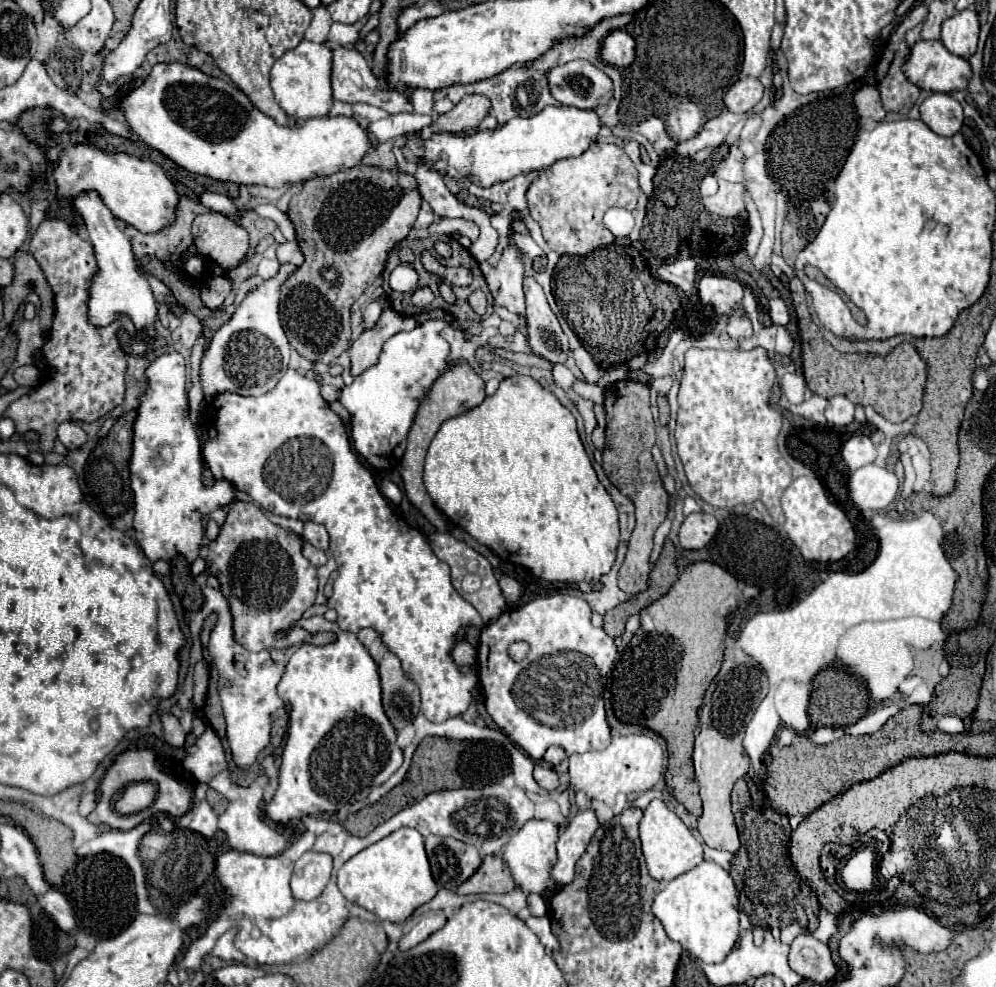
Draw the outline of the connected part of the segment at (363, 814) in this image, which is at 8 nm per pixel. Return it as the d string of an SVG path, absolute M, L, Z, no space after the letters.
M427 737L419 743L415 755L413 755L413 765L407 773L407 779L395 787L395 791L389 791L381 801L361 809L355 815L349 815L345 821L345 829L351 835L367 835L371 833L379 823L387 821L401 809L425 799L433 791L443 791L443 789L461 789L461 787L471 787L471 789L481 789L485 785L493 785L501 781L501 775L505 777L511 771L511 759L509 753L503 745L493 743L493 741L453 741L453 739L443 739L443 737Z

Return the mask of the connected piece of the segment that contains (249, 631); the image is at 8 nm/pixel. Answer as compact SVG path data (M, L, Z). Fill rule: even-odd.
M235 501L227 513L219 537L209 545L209 573L219 579L233 613L235 641L249 651L285 649L303 641L331 643L333 637L309 635L295 621L315 603L317 569L301 555L301 537L271 523L259 507ZM283 633L283 637L279 637Z

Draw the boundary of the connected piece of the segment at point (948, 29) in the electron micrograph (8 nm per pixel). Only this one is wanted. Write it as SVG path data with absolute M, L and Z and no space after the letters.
M973 9L959 11L943 21L941 41L949 49L949 53L969 59L977 51L977 39L979 39L979 19Z

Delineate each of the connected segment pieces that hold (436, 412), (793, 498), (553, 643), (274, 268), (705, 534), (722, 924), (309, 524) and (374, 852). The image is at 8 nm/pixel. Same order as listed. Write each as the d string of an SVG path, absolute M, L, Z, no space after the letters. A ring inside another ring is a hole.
M461 361L459 365L453 365L447 373L443 373L437 381L435 381L435 387L429 391L427 399L421 403L419 407L419 415L415 419L415 427L411 429L411 435L407 439L407 451L401 459L401 465L399 465L399 473L403 477L403 485L405 485L405 495L407 499L427 517L427 521L431 525L435 525L437 531L449 531L449 523L447 519L435 509L431 497L427 495L425 491L425 485L423 485L423 465L425 465L425 455L427 455L427 447L431 443L431 439L435 437L435 433L439 431L439 427L457 417L457 415L463 415L467 413L469 409L477 407L479 403L483 403L485 399L485 383L481 381L479 375L475 375L475 371L465 363Z
M797 477L783 493L785 531L805 561L839 561L855 549L855 531L841 507L831 501L820 479Z
M551 595L551 597L539 597L535 601L529 601L525 603L523 607L511 611L511 613L503 613L499 615L497 621L489 623L489 627L485 627L481 631L481 639L479 639L479 647L477 647L477 663L479 663L479 683L481 683L481 689L483 689L483 697L485 697L485 709L489 713L489 717L495 721L495 725L505 731L505 735L519 747L523 749L533 761L539 761L543 759L547 747L551 745L557 745L557 747L563 747L567 755L573 755L573 753L587 753L587 751L593 751L593 749L605 749L607 743L609 743L609 725L605 721L605 709L603 709L603 685L605 685L605 677L607 673L613 668L614 661L619 657L618 649L615 649L613 645L613 639L603 631L603 629L597 629L591 625L591 609L589 605L581 599L581 597L575 597L575 595ZM513 641L527 641L531 645L531 651L527 655L527 659L515 663L509 659L507 655L507 647L509 643Z
M263 259L261 263L259 263L259 275L263 277L263 279L271 279L271 277L275 277L277 273L279 273L279 263L277 261L269 261L269 259Z
M691 513L681 529L679 529L679 541L683 549L703 549L717 533L719 523L709 513Z
M703 861L691 871L669 881L655 897L653 915L665 927L669 939L681 943L693 961L721 963L739 937L739 897L731 875L717 863Z
M305 521L303 539L305 539L305 541L309 541L313 547L323 549L323 551L329 547L329 535L327 535L327 529L325 529L323 525L313 523L313 521Z
M399 829L351 857L337 873L339 891L347 901L375 913L381 921L401 923L437 895L423 837L415 829Z

